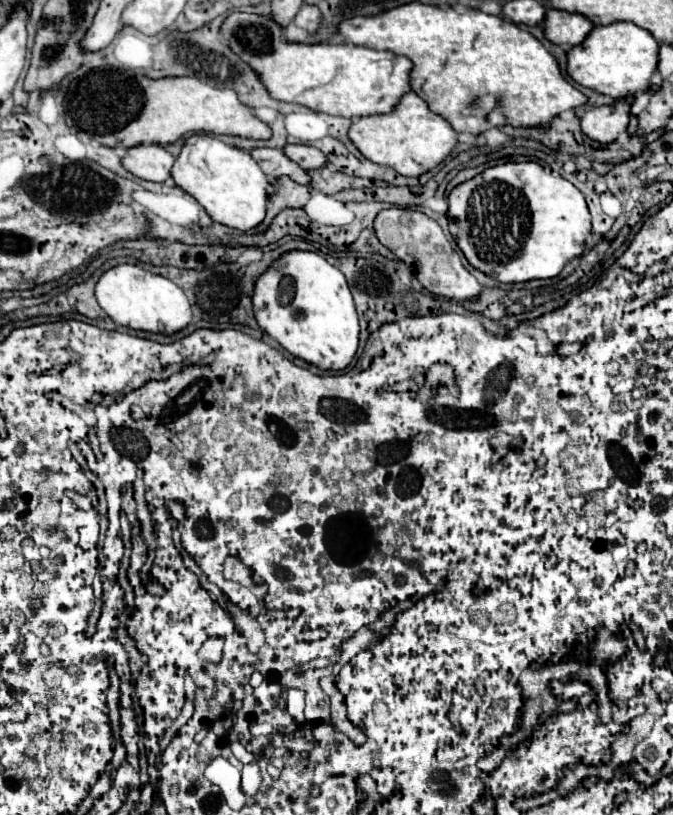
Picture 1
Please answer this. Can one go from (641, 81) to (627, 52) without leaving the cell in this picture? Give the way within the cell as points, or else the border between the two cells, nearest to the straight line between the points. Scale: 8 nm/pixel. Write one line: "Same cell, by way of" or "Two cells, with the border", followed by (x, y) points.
Same cell, by way of (628, 67)

